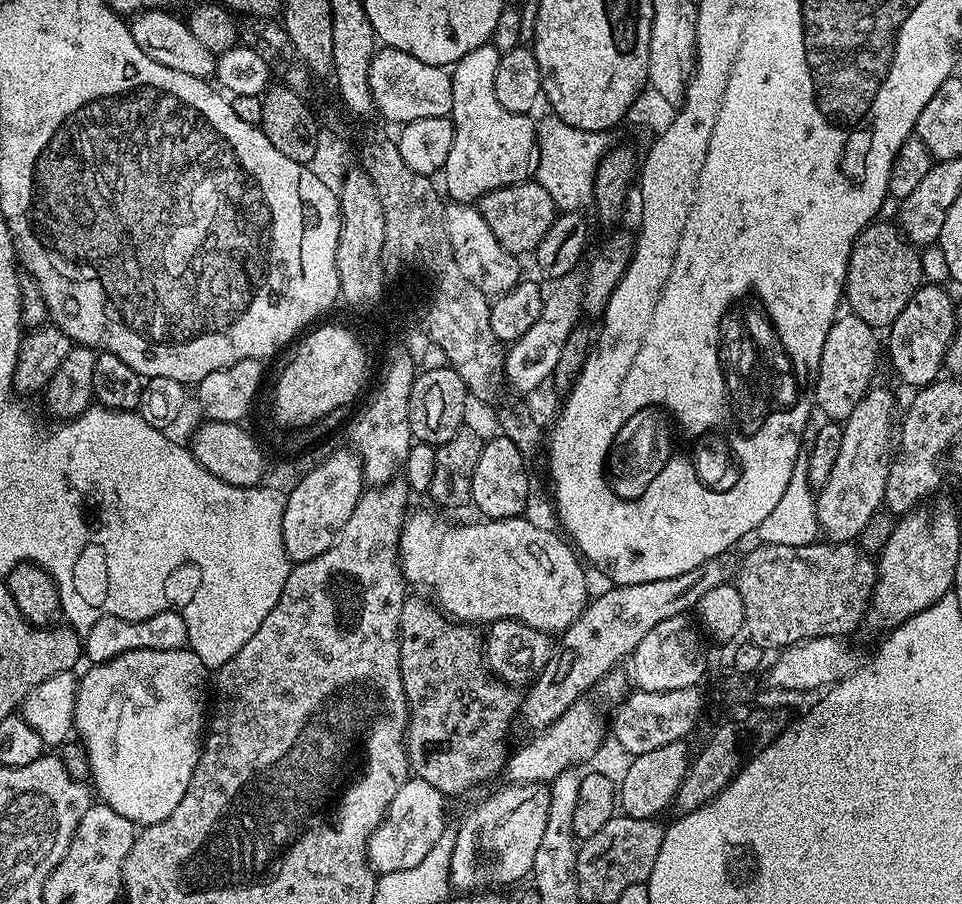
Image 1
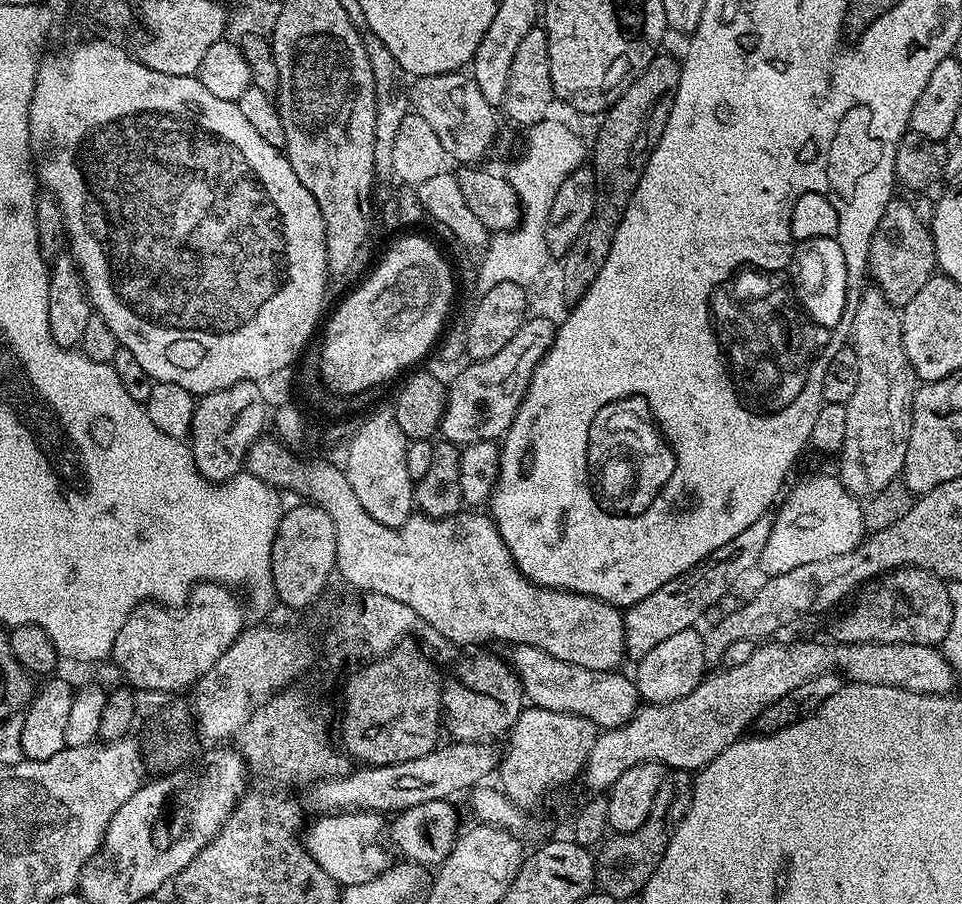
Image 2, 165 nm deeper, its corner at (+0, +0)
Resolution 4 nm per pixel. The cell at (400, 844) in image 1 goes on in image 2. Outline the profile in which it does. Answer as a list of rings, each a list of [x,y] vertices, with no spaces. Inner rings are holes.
[[[341,812],[339,814],[320,814],[315,817],[316,821],[312,825],[305,827],[302,832],[304,841],[304,849],[310,854],[310,858],[314,858],[314,862],[318,862],[318,866],[322,870],[326,870],[326,874],[330,874],[330,878],[334,878],[336,883],[349,888],[350,886],[358,886],[358,882],[370,882],[370,878],[374,878],[378,874],[382,874],[390,867],[390,859],[388,860],[389,849],[380,845],[380,835],[385,835],[386,820],[379,812]]]

